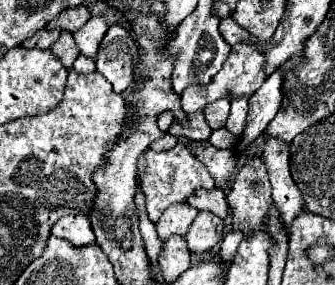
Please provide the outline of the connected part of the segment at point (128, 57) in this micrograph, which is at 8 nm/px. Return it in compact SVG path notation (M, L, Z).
M120 23L110 25L106 31L100 47L98 47L98 57L96 57L96 71L102 73L112 85L116 93L122 93L134 83L134 69L136 69L136 55L138 55L138 45L136 39L130 35L128 29L124 29Z

